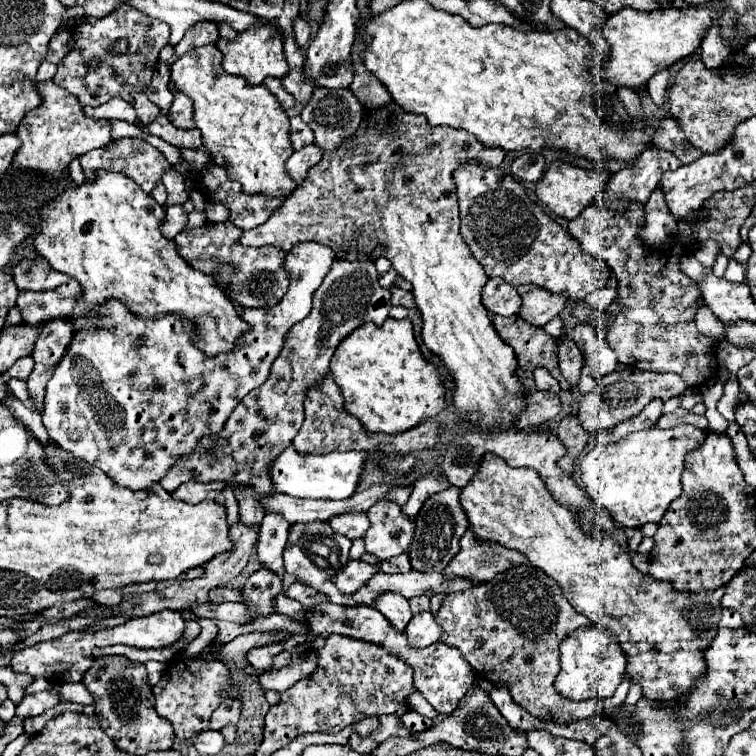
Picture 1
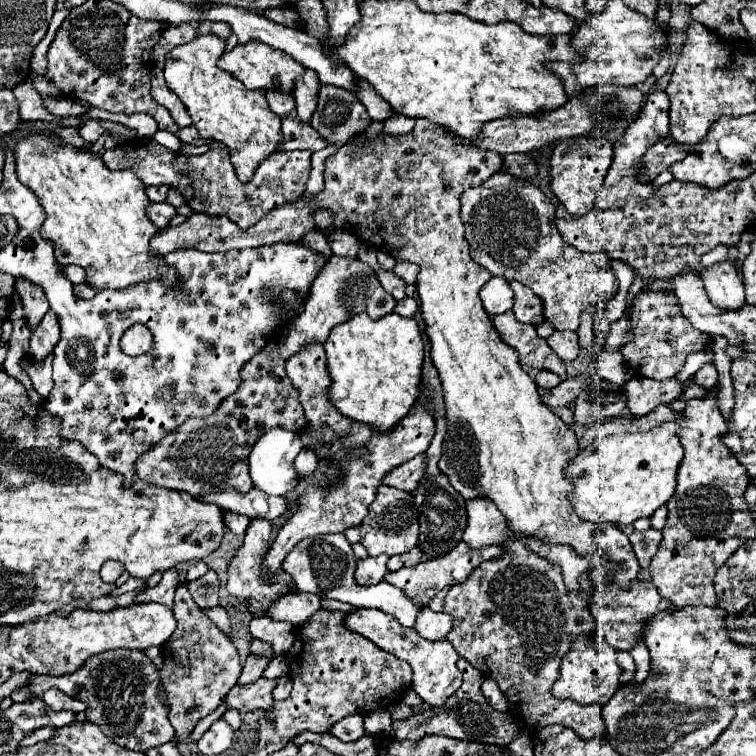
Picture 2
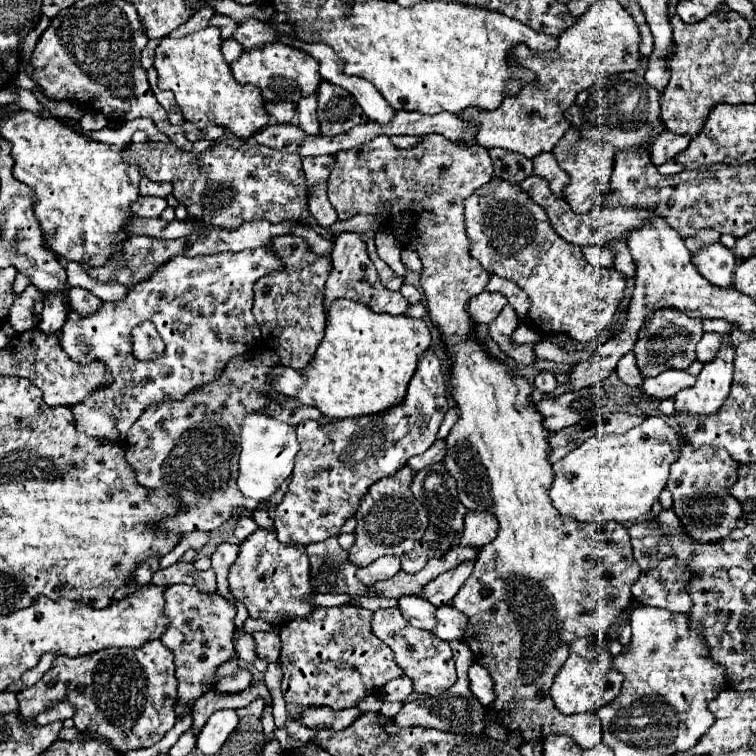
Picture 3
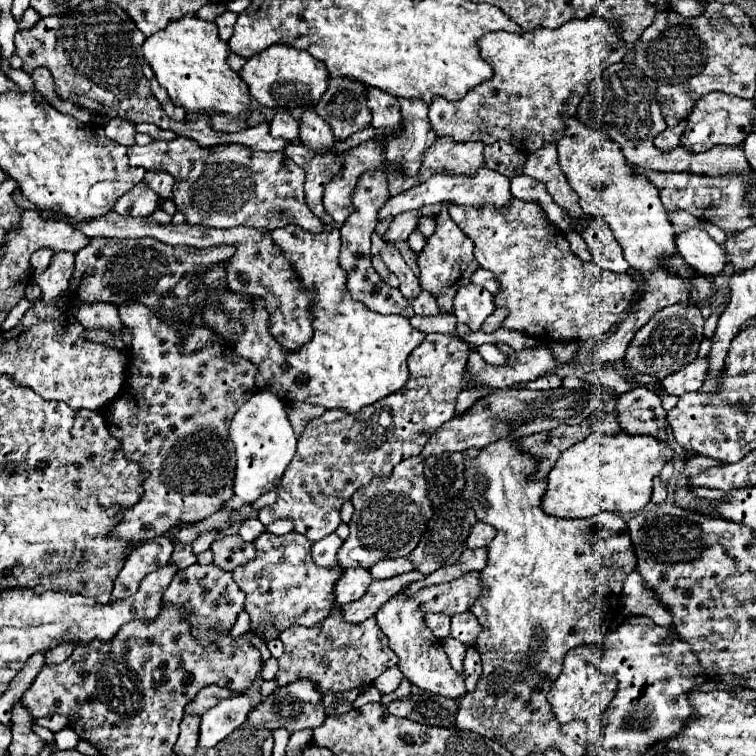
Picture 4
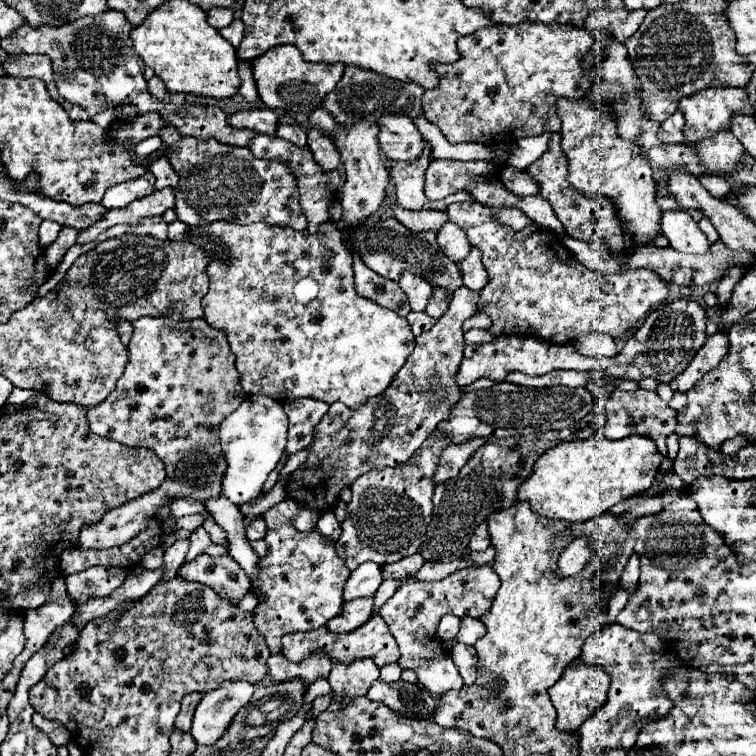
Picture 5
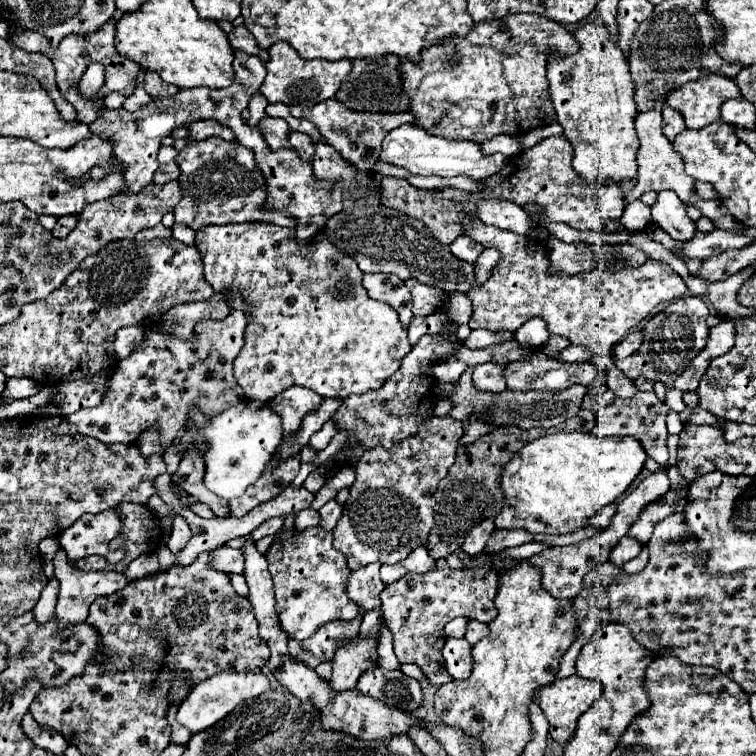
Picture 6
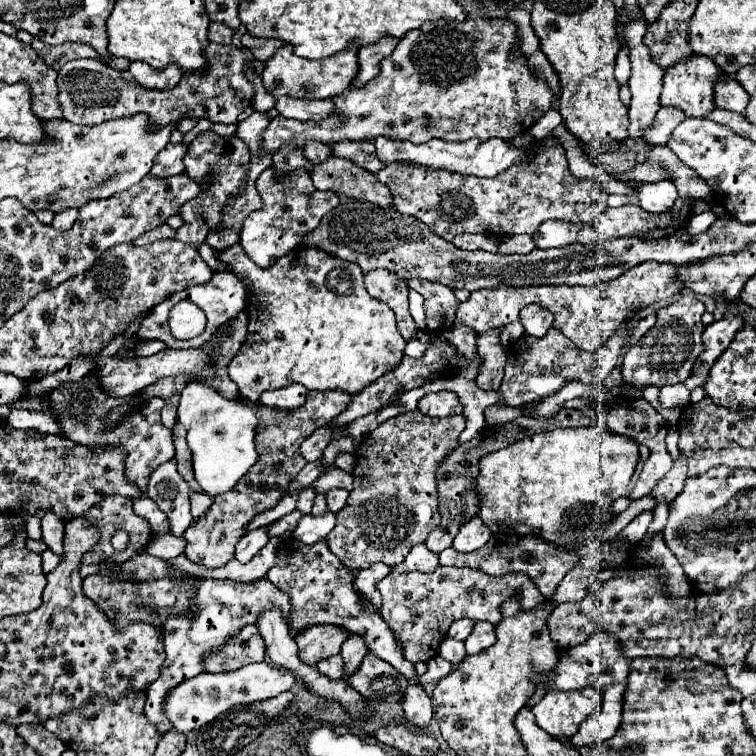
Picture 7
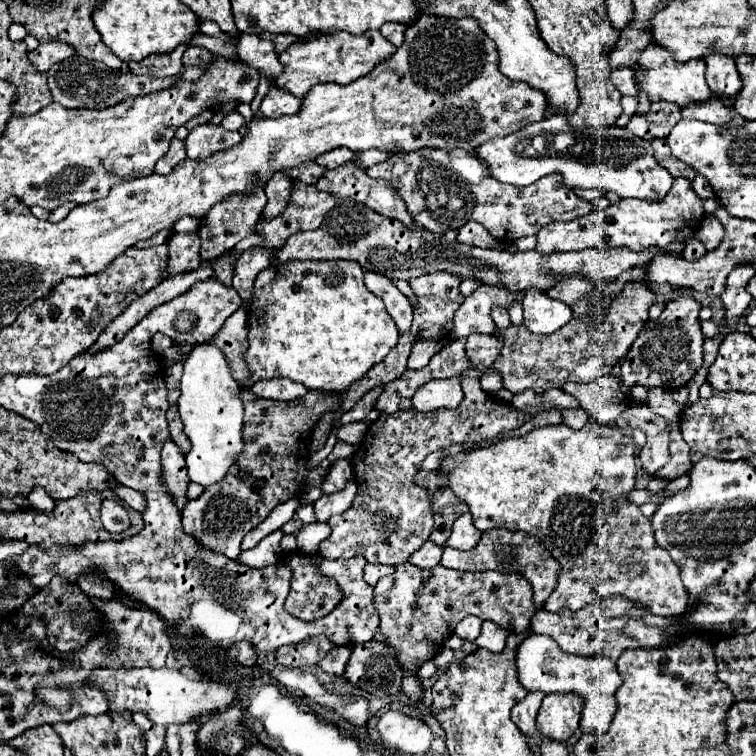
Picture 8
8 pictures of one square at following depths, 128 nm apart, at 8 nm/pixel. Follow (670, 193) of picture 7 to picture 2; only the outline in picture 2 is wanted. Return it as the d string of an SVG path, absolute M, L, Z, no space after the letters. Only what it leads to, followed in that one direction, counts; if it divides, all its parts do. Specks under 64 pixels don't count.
M730 258L700 270L704 288L718 308L740 308L744 300L744 286L738 270Z

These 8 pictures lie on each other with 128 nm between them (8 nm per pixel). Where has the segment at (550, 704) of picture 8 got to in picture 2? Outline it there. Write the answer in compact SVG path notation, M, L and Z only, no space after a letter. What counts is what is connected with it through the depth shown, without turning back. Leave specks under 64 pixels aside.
M590 632L576 638L570 646L570 652L562 658L560 676L552 686L552 694L558 700L574 700L582 706L588 704L606 704L614 692L620 688L622 668L616 664L616 650L606 642L602 632Z

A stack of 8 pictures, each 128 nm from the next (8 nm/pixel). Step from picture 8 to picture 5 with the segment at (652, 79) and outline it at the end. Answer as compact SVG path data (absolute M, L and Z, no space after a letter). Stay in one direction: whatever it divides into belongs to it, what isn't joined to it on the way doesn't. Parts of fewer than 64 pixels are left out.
M704 88L692 96L684 96L678 110L686 118L686 142L712 136L720 128L730 128L730 116L736 112L752 116L744 88Z

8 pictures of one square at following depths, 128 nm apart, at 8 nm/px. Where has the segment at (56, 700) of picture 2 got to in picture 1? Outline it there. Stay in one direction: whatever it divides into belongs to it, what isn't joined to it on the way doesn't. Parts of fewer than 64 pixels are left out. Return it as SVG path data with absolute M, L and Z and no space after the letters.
M54 684L52 690L58 694L60 702L76 702L82 706L92 704L92 694L84 688L84 684Z

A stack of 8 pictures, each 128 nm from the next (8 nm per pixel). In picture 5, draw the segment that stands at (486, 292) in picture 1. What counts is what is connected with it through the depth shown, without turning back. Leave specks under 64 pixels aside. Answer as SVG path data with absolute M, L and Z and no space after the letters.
M464 286L458 288L446 314L438 318L428 332L416 338L416 348L380 396L372 396L356 410L340 402L330 404L324 420L316 426L316 436L310 444L304 470L298 468L288 478L286 492L290 498L294 498L302 508L318 512L330 510L338 502L340 490L350 486L360 474L372 468L402 464L420 448L438 422L448 418L450 406L460 396L460 386L454 382L454 374L466 346L462 320L478 312L476 300L478 292Z

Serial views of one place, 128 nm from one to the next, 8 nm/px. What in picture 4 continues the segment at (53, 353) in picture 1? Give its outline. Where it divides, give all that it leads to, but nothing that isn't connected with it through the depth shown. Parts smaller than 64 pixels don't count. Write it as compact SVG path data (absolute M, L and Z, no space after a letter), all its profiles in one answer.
M60 250L52 256L48 268L36 276L36 284L42 290L44 302L58 300L68 290L68 280L74 268L74 254Z

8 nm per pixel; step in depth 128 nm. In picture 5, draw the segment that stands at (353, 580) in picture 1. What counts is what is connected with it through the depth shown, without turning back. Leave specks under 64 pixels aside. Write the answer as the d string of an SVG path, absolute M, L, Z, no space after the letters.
M412 554L412 556L408 556L408 560L400 560L400 562L396 562L396 564L386 564L386 566L382 566L382 578L386 580L386 578L392 578L392 580L406 580L406 578L410 578L410 576L414 576L420 568L422 568L422 564L424 564L426 560L422 558L422 554Z

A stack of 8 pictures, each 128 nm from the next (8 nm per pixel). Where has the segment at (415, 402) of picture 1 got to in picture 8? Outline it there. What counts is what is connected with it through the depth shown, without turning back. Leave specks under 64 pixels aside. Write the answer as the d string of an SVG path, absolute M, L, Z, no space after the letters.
M294 260L258 274L248 312L248 342L254 382L260 378L284 376L304 384L308 390L344 392L396 346L398 328L388 316L384 302L364 286L360 264L350 260Z

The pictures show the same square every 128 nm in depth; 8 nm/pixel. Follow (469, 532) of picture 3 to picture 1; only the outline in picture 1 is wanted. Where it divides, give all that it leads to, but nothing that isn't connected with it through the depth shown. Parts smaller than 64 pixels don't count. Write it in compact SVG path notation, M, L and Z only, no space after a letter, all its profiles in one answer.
M492 454L484 456L478 474L462 490L462 508L466 510L470 530L478 540L490 540L500 546L522 552L532 566L542 568L548 576L558 580L564 598L572 604L576 612L584 614L598 628L616 636L628 660L626 674L632 678L634 684L642 686L644 698L654 702L678 700L690 692L696 678L704 676L706 664L702 658L702 650L708 646L708 640L712 640L712 634L716 634L718 628L720 620L718 612L722 610L720 598L724 592L722 588L718 588L716 592L684 596L676 592L672 584L652 580L652 576L640 574L634 568L630 556L624 554L614 540L608 540L608 536L604 538L586 536L576 524L574 516L552 500L552 496L538 480L538 474L534 470L510 468L506 462L502 462L498 456Z

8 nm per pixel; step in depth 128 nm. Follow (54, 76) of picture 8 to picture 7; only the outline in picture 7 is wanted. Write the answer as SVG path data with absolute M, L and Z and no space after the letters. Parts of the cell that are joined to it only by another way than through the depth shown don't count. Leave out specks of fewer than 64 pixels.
M210 42L204 48L208 54L208 68L182 75L176 88L172 90L150 90L130 80L102 64L100 60L72 60L66 62L58 72L58 102L62 106L64 118L74 124L100 124L110 118L132 116L136 112L148 112L152 122L160 128L162 124L170 124L170 120L182 120L186 116L208 118L212 122L236 124L238 114L250 106L254 88L244 78L244 68L252 66L252 54L234 48L232 44L222 46Z

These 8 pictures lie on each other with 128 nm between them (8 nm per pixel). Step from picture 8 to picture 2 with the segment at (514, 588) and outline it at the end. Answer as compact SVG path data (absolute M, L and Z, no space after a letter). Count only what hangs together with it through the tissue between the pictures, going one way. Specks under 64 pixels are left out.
M364 608L346 616L346 628L354 630L354 632L360 632L362 636L372 640L382 650L398 656L400 660L406 660L414 670L412 690L424 702L428 702L432 706L442 706L446 702L446 698L460 688L462 674L456 668L458 654L448 640L442 640L442 642L424 640L422 636L418 636L418 632L414 632L414 628L400 626L394 616L390 616L386 612L380 612L380 610L364 610Z

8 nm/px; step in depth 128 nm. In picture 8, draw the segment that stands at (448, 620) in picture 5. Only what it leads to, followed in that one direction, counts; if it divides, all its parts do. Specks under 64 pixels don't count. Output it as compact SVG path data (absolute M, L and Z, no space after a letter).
M466 616L466 618L456 626L454 634L456 634L458 638L462 638L462 640L474 642L474 640L480 636L480 632L482 632L482 622L484 622L484 620L480 620L478 616Z

